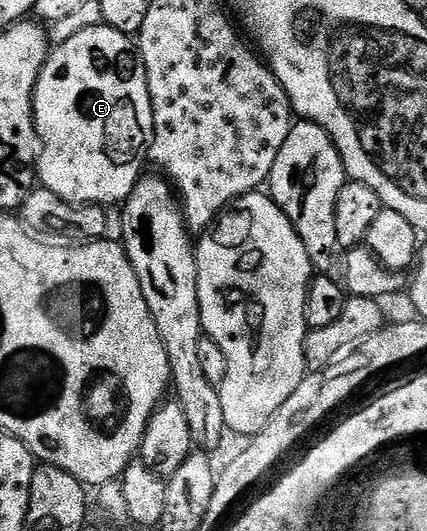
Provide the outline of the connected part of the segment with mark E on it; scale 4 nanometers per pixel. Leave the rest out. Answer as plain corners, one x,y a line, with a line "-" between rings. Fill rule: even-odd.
104,25
85,27
82,31
75,32
58,51
57,48
50,50
49,57
45,61
45,67
39,78
37,78
37,88
33,94
33,116
37,122
37,136
41,139
41,150
37,156
37,177
40,186
46,187
48,191
59,197
63,197
63,201
68,203
78,205
124,204
130,193
135,189
135,185
143,178
149,145
153,141
153,106
151,105
151,93
147,85
147,73
145,72
144,63
139,58
138,48
130,36

